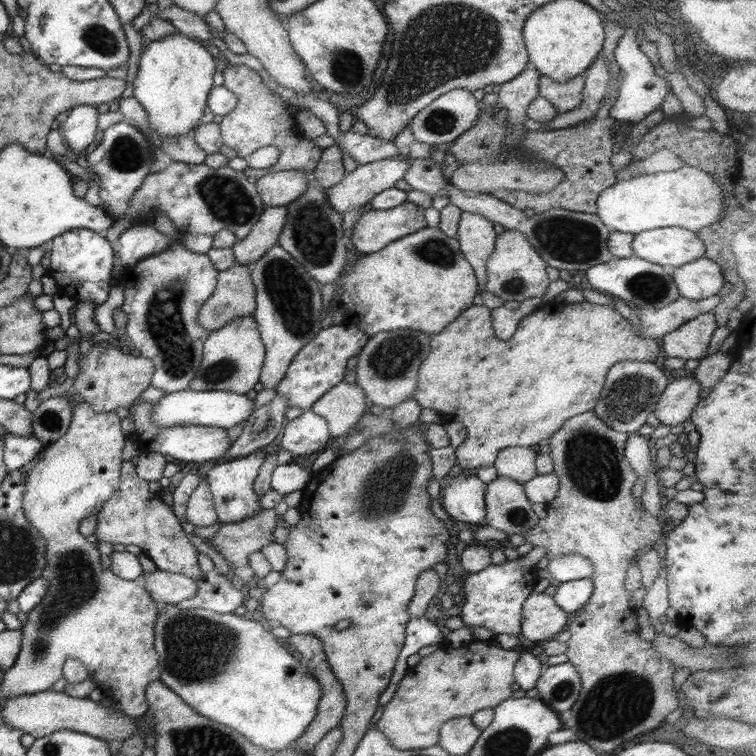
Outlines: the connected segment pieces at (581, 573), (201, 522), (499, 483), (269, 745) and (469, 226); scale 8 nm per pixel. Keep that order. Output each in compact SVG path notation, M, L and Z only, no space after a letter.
M557 555L548 560L546 569L555 584L591 578L593 574L593 564L581 555Z
M205 478L199 480L199 484L191 493L187 501L185 518L193 527L209 527L218 522Z
M496 476L485 485L485 522L506 535L521 535L537 524L538 518L525 496L523 485L511 478Z
M165 604L158 605L158 612L155 616L155 624L153 624L153 644L155 652L159 658L159 682L162 682L169 690L172 690L187 704L201 716L213 720L223 726L235 730L239 735L243 736L245 740L249 740L253 746L259 746L263 750L293 750L293 742L303 734L305 726L309 726L309 722L315 718L317 714L317 702L321 698L321 687L319 683L311 677L309 672L306 672L306 668L302 664L291 656L291 651L285 646L277 643L275 638L268 629L263 629L257 621L245 620L241 616L235 616L235 614L217 614L211 610L205 608L185 608L185 610L179 610L177 604Z
M460 212L456 230L459 251L473 269L477 279L477 293L485 291L486 262L495 248L493 225L484 217L471 212Z

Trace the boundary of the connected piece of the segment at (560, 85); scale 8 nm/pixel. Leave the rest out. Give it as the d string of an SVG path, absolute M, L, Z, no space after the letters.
M581 73L571 78L571 80L567 80L567 82L555 82L547 76L539 76L537 95L548 100L560 114L579 105L583 87L584 75Z

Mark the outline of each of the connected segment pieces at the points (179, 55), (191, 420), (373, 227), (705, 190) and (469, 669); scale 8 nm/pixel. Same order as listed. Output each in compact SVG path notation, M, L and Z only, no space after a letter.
M181 33L169 34L166 38L148 42L147 46L141 50L138 61L137 72L132 82L132 96L143 106L147 112L147 122L149 130L153 136L148 139L154 144L158 144L157 138L173 138L173 136L185 136L189 130L194 130L197 120L201 118L206 106L207 96L211 90L215 62L213 56L203 48L199 42L190 40Z
M188 388L163 396L152 405L152 422L162 428L173 426L203 426L229 429L245 421L253 412L254 400L245 395L225 391L194 392Z
M408 201L389 209L369 209L354 222L351 244L360 255L377 252L394 240L425 228L423 212L423 208Z
M683 165L671 172L649 173L616 181L596 199L597 218L613 232L635 235L654 228L679 227L696 233L721 217L723 200L719 186L693 166Z
M471 640L459 648L440 644L437 650L421 657L415 666L408 668L393 696L383 707L376 729L397 750L437 745L439 729L446 720L470 717L478 710L492 709L511 697L517 656L519 653L515 650L502 649L494 641Z

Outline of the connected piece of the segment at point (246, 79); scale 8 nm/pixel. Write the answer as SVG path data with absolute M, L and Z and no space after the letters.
M225 61L222 76L222 85L235 95L237 101L235 108L221 117L218 123L223 144L233 148L236 156L243 159L264 146L279 149L279 156L269 170L247 169L246 175L254 181L267 172L305 170L311 174L317 166L322 149L317 148L313 141L305 139L295 129L294 113L285 110L281 100L271 94L271 90L261 82L259 74L245 65L231 66Z

